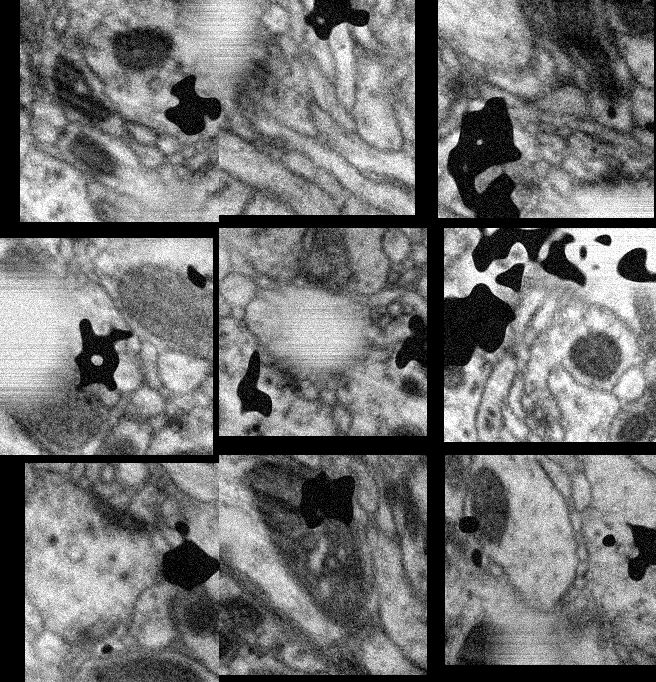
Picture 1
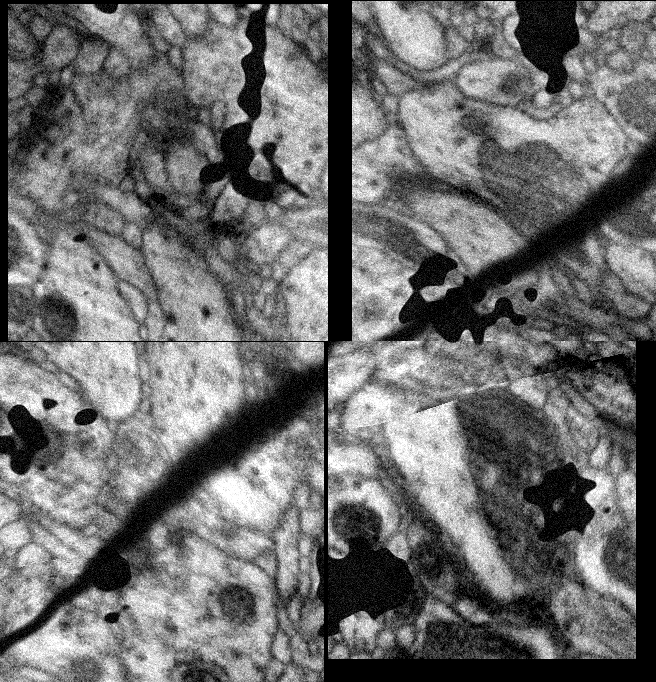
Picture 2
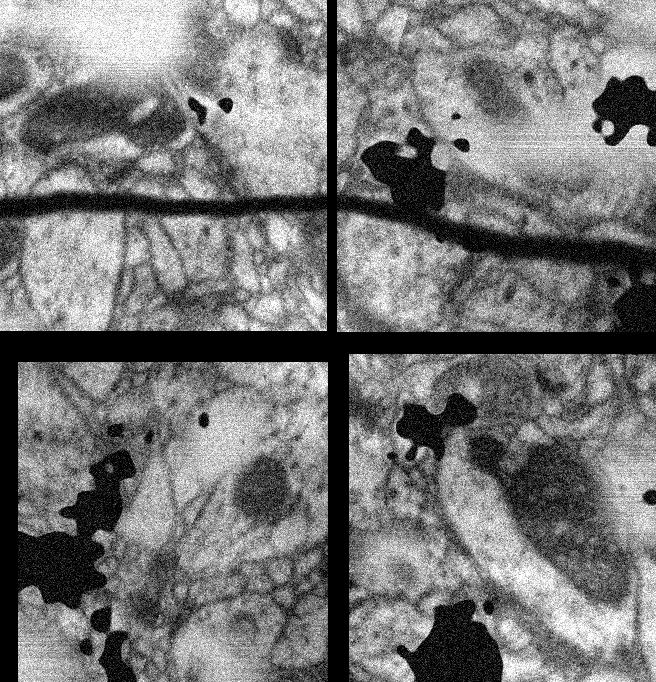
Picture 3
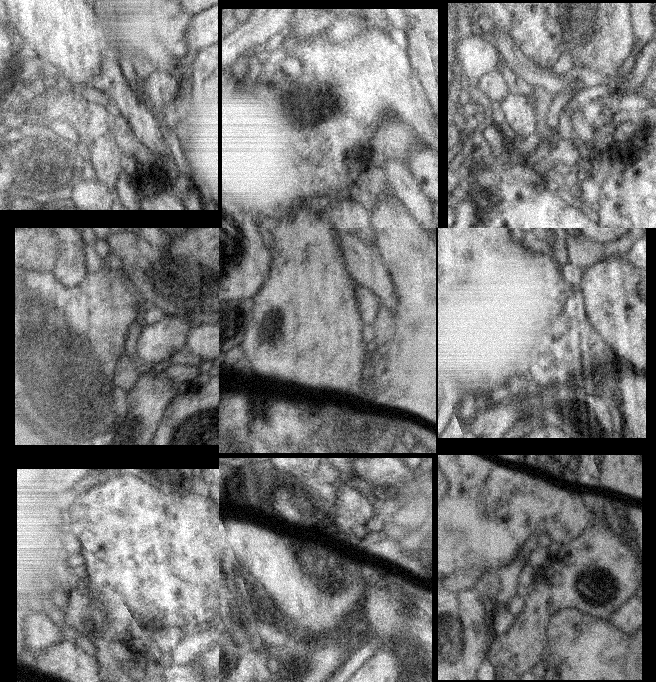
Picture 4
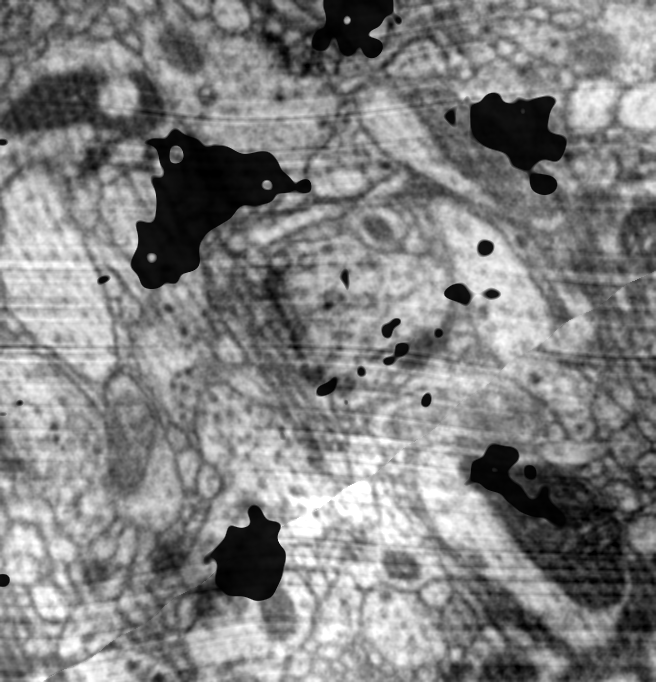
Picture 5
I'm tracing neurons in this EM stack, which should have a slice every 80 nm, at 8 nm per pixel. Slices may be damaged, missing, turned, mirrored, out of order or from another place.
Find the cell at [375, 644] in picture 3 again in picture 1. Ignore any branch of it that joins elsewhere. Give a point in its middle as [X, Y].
[588, 416]

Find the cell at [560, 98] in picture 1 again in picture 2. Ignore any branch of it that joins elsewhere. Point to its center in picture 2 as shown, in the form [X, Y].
[609, 321]

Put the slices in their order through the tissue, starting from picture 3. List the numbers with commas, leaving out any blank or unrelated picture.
3, 5, 4, 2, 1

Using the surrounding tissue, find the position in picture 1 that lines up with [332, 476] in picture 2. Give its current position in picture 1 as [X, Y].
[589, 306]

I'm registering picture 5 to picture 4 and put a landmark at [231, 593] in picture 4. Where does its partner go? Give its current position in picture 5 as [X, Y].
[467, 568]

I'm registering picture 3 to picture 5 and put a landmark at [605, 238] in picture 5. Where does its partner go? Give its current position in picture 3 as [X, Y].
[617, 214]

